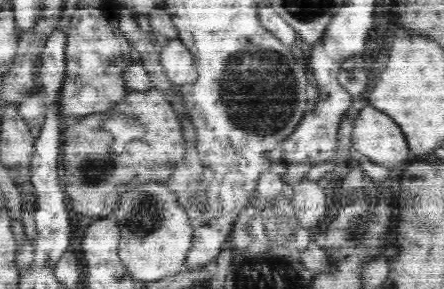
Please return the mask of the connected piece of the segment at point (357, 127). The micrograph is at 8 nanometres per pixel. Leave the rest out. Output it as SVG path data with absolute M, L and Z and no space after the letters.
M371 106L361 109L353 119L352 149L359 151L375 165L389 170L409 165L409 146L399 127L385 113Z

